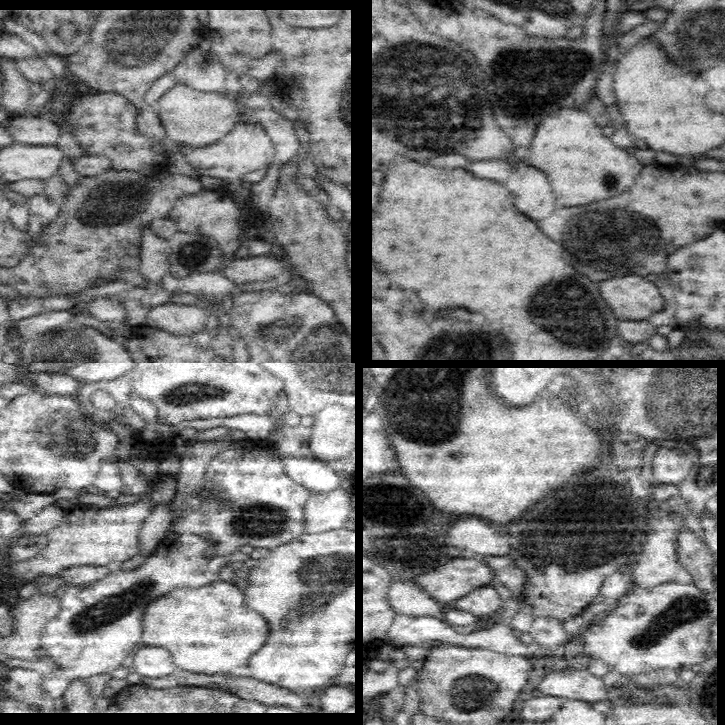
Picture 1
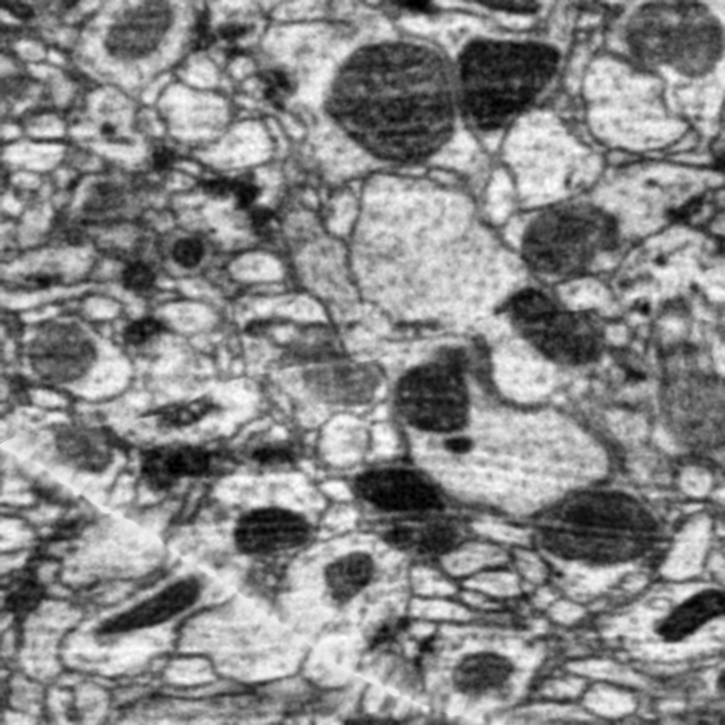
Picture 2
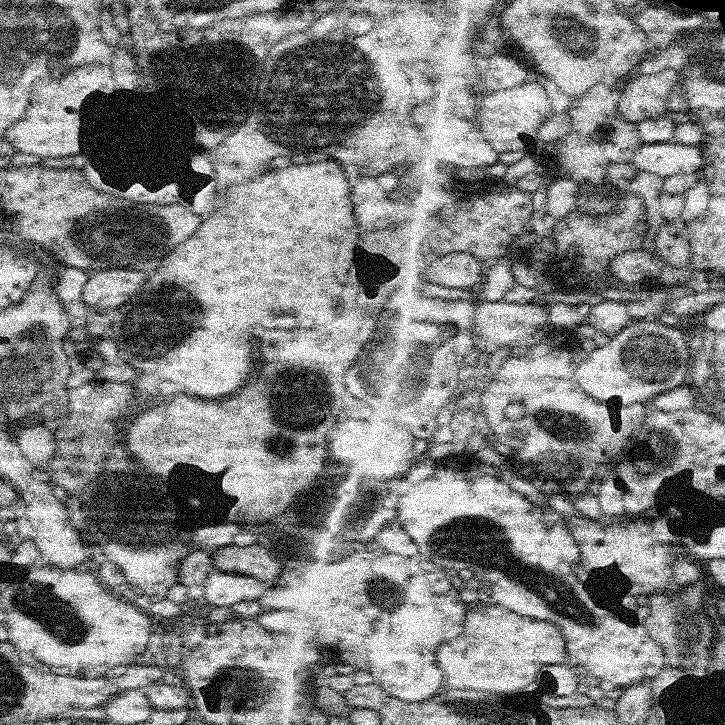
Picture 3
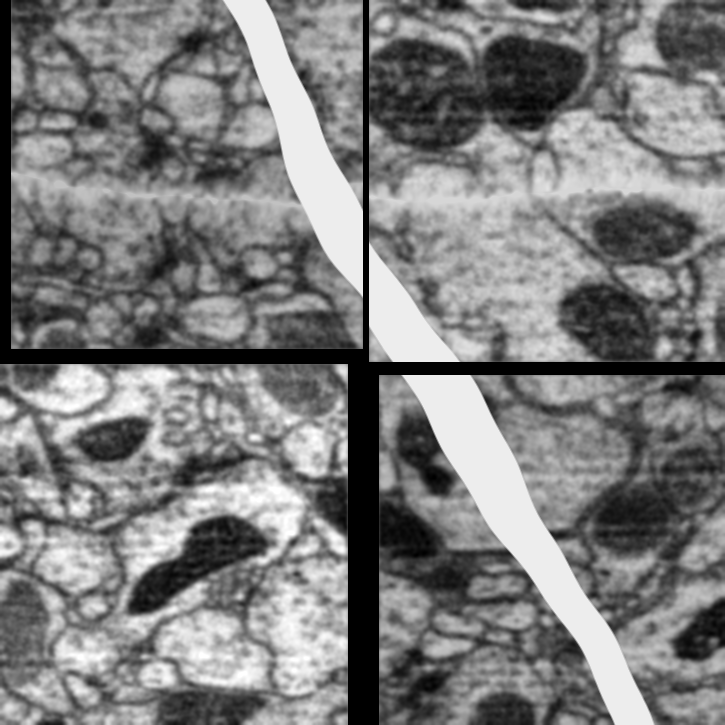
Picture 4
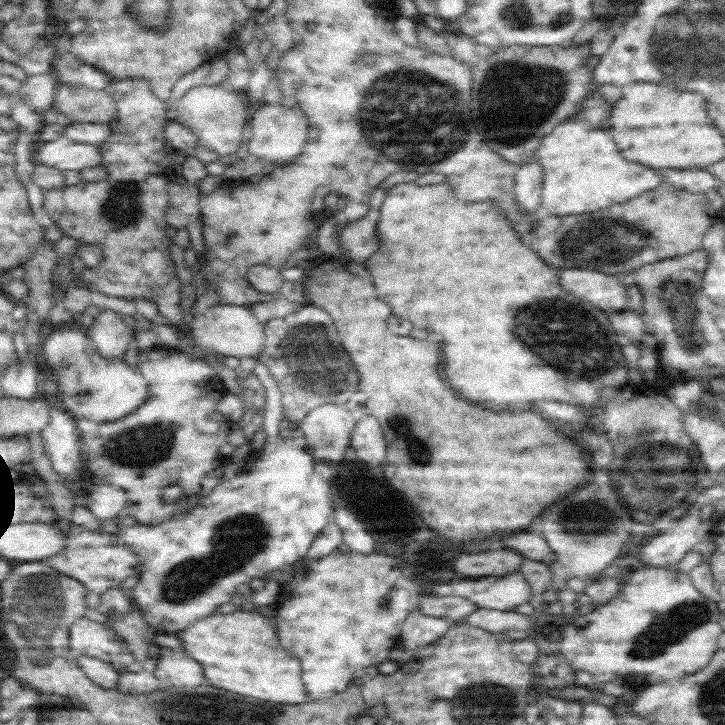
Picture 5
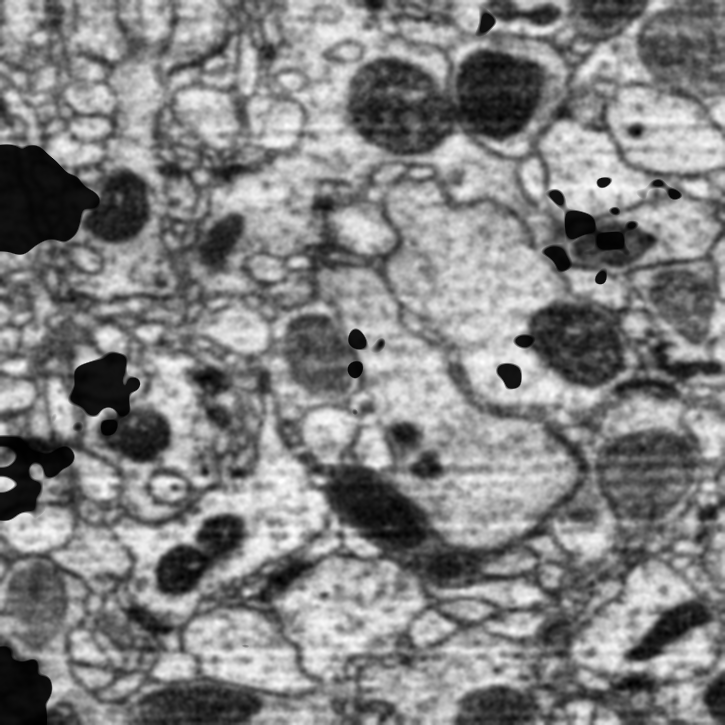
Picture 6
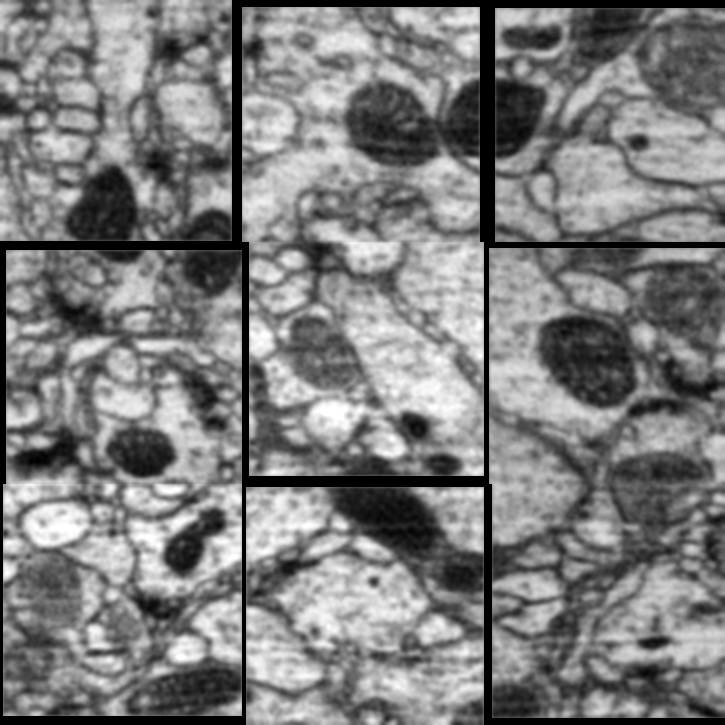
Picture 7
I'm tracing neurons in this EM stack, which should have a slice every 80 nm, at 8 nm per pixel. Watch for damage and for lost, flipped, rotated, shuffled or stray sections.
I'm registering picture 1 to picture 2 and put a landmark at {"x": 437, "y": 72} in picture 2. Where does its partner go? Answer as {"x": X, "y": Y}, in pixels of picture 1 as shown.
{"x": 462, "y": 74}

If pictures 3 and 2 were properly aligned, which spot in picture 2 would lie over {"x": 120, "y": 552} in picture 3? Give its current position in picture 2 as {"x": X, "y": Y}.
{"x": 620, "y": 563}

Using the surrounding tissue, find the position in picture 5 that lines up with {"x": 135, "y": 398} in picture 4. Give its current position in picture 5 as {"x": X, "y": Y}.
{"x": 171, "y": 394}

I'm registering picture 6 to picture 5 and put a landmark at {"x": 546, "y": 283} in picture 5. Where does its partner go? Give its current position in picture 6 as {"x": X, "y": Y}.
{"x": 558, "y": 286}

